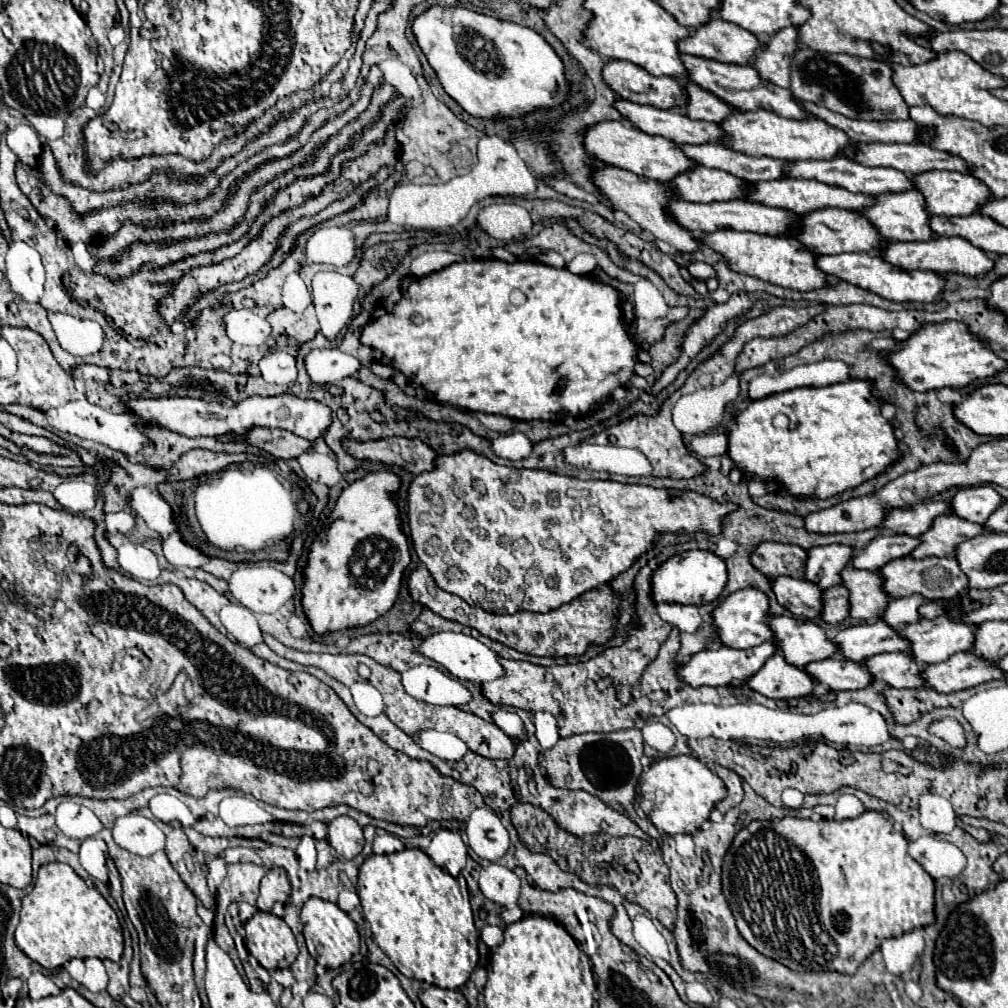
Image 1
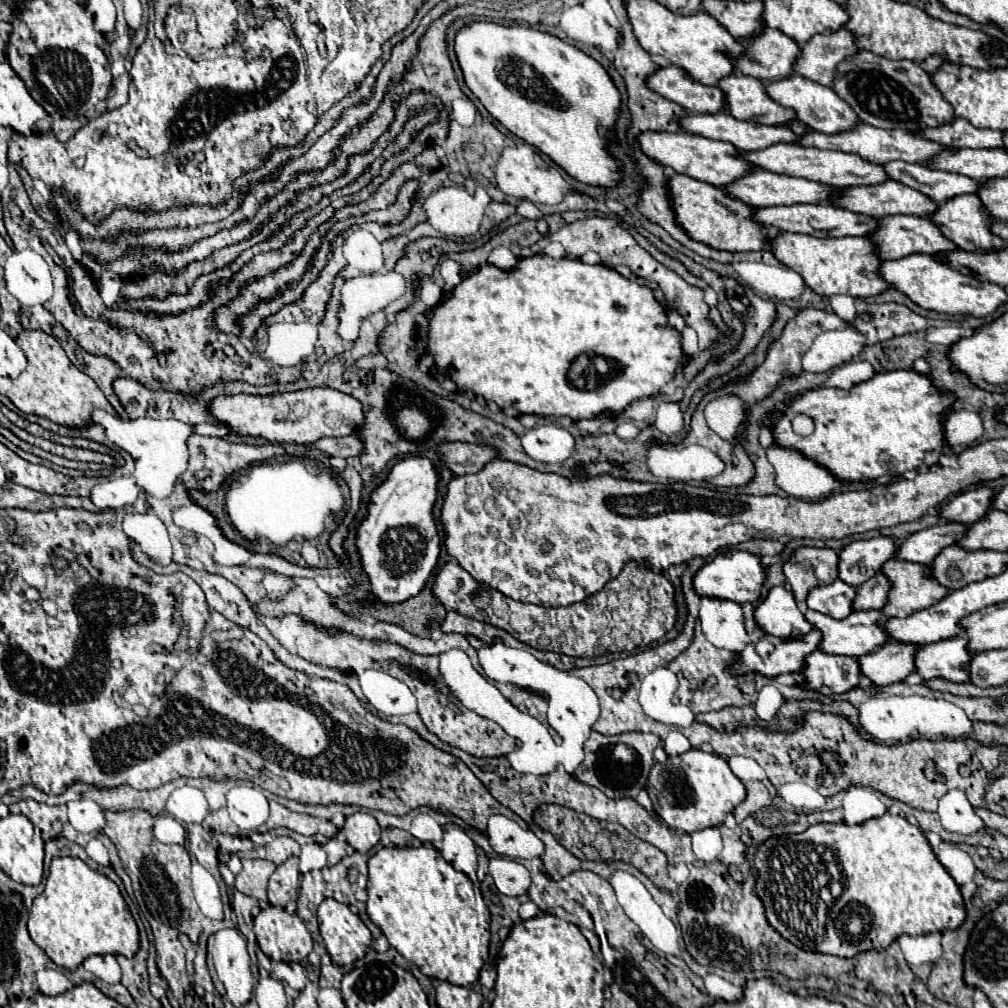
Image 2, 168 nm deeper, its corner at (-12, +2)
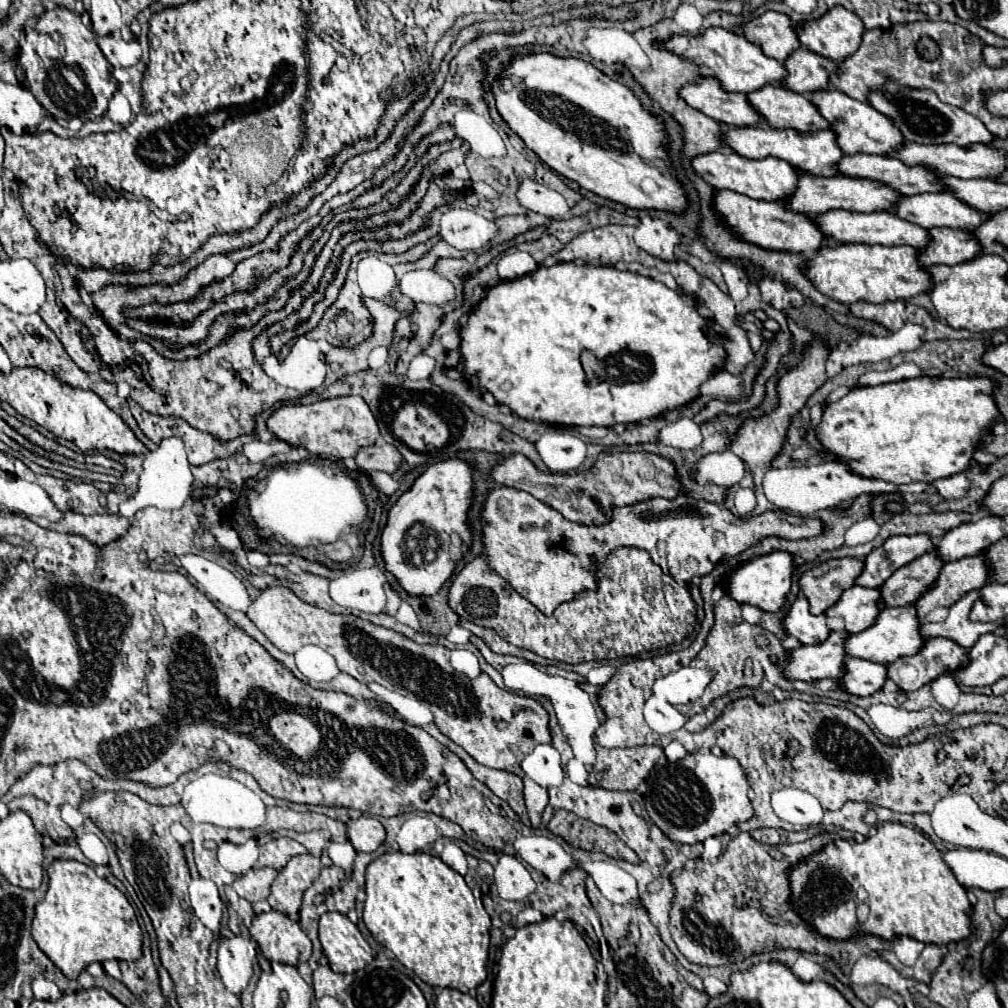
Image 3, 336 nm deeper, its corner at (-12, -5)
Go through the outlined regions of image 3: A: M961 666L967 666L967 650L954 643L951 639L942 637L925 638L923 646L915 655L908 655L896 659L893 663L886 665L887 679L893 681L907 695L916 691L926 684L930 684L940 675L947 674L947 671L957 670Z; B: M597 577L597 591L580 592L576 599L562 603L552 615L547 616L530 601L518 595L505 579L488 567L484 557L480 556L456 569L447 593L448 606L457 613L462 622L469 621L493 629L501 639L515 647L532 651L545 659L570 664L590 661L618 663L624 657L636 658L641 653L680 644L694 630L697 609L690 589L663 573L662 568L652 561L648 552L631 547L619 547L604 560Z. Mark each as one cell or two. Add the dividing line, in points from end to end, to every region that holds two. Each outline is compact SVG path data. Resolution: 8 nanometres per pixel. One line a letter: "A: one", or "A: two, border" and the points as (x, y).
A: one
B: one

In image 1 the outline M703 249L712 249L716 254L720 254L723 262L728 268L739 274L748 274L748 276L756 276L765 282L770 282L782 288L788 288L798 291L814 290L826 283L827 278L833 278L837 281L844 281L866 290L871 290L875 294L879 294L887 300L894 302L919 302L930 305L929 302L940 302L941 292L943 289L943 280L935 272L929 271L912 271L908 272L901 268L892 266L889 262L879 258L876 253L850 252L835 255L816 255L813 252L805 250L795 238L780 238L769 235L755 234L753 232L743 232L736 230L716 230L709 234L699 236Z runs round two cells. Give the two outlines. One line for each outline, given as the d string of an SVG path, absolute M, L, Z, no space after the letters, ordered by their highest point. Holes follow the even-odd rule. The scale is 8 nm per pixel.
M716 230L716 232L699 236L699 240L703 249L712 249L716 254L720 254L723 262L725 262L728 268L733 272L756 276L756 278L765 280L765 282L782 286L782 288L798 291L814 290L816 287L821 287L826 283L826 279L828 278L826 274L820 272L815 266L815 258L817 258L817 255L805 250L795 238L780 238L736 230Z
M850 252L835 255L817 255L815 266L826 274L826 277L837 281L844 281L866 290L871 290L887 300L894 302L919 302L930 305L929 302L940 302L943 280L935 272L908 272L892 266L889 262L879 258L876 253Z

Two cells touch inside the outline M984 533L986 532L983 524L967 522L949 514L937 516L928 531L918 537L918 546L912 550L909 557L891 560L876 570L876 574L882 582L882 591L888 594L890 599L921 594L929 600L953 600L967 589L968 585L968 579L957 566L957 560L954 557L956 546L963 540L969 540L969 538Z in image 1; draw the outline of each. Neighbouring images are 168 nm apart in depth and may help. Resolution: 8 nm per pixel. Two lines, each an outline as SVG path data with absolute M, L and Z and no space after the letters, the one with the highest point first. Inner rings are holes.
M949 514L940 515L933 520L928 531L918 537L918 546L912 550L909 557L914 560L948 557L954 555L956 546L963 540L984 533L986 532L983 524L967 522Z
M954 555L944 558L927 557L921 558L921 560L902 557L887 562L887 564L876 570L876 574L882 582L882 591L888 594L890 599L921 594L929 600L953 600L954 597L967 589L968 585L968 579L957 566Z

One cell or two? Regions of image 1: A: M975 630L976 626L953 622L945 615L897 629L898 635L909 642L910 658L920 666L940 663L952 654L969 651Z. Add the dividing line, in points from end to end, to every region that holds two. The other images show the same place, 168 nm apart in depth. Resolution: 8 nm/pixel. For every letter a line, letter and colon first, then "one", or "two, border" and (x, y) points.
A: one

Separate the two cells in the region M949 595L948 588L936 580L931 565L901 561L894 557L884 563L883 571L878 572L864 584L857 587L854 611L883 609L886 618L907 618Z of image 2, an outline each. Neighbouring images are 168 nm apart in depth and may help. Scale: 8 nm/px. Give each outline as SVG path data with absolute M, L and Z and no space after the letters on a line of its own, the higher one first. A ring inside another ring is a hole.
M894 557L884 563L883 572L887 573L892 582L892 589L888 595L888 602L884 606L883 614L886 618L907 618L934 604L938 604L949 595L948 588L936 580L931 565L901 561Z
M878 572L857 587L855 603L853 604L854 611L884 609L891 589L892 582L887 573Z

